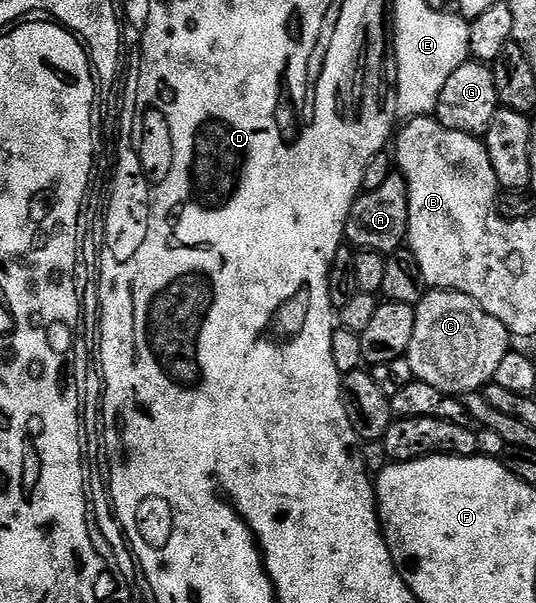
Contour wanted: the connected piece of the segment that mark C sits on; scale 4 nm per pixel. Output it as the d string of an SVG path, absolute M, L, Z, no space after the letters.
M433 289L425 292L416 306L414 339L406 354L415 380L430 383L438 391L463 395L483 390L492 381L502 355L510 352L510 334L494 315L482 311L474 299L455 289Z

